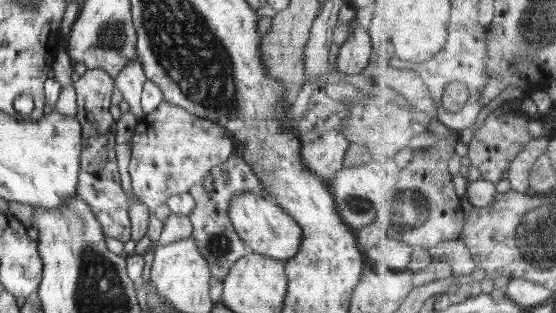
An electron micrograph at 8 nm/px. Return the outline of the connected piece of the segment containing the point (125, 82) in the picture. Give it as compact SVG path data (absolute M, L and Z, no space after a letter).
M136 58L130 60L115 79L115 87L121 91L123 100L129 103L130 111L139 121L144 115L140 102L146 80L147 77L142 69L142 64Z

